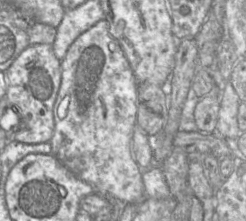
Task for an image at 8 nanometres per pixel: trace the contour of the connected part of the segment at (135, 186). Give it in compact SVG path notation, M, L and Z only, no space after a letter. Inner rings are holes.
M106 19L100 20L93 27L82 33L68 48L65 57L61 60L61 85L53 109L55 128L50 140L51 154L79 179L90 184L99 195L110 195L125 204L141 204L146 198L142 181L143 170L137 164L132 153L132 137L137 122L137 88L138 83L119 43L111 36Z

